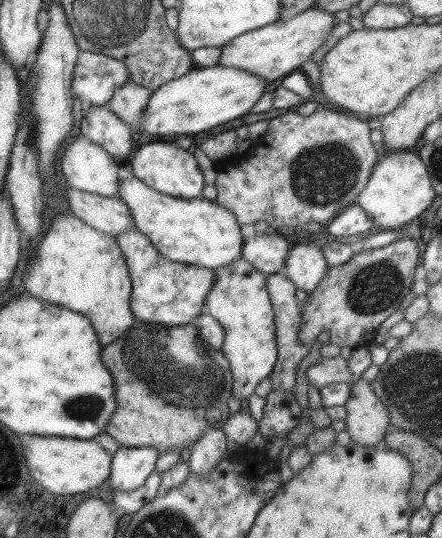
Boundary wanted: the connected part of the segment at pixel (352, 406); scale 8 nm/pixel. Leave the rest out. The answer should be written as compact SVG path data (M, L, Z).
M364 378L350 385L351 395L345 402L346 431L352 442L362 446L383 445L384 435L392 426L390 411Z

